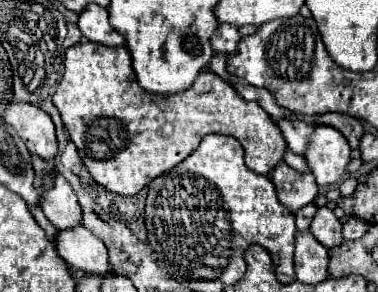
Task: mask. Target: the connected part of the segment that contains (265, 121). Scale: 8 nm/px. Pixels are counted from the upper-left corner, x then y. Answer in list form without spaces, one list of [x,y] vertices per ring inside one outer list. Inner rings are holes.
[[[93,42],[71,46],[53,104],[61,112],[89,174],[103,188],[121,196],[137,194],[153,178],[183,162],[203,136],[213,132],[235,136],[247,150],[247,168],[257,174],[269,174],[287,150],[279,126],[259,102],[243,100],[229,82],[209,70],[199,72],[195,82],[175,96],[145,92],[137,84],[125,46],[111,48]]]

